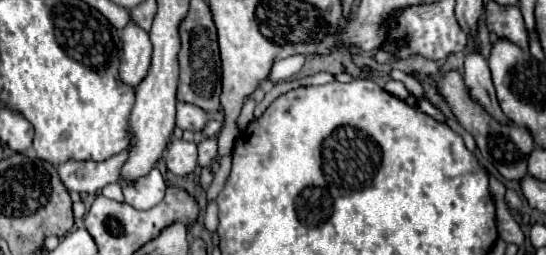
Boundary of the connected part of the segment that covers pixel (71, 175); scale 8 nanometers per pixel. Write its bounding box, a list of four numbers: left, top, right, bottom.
[58,151,128,193]

